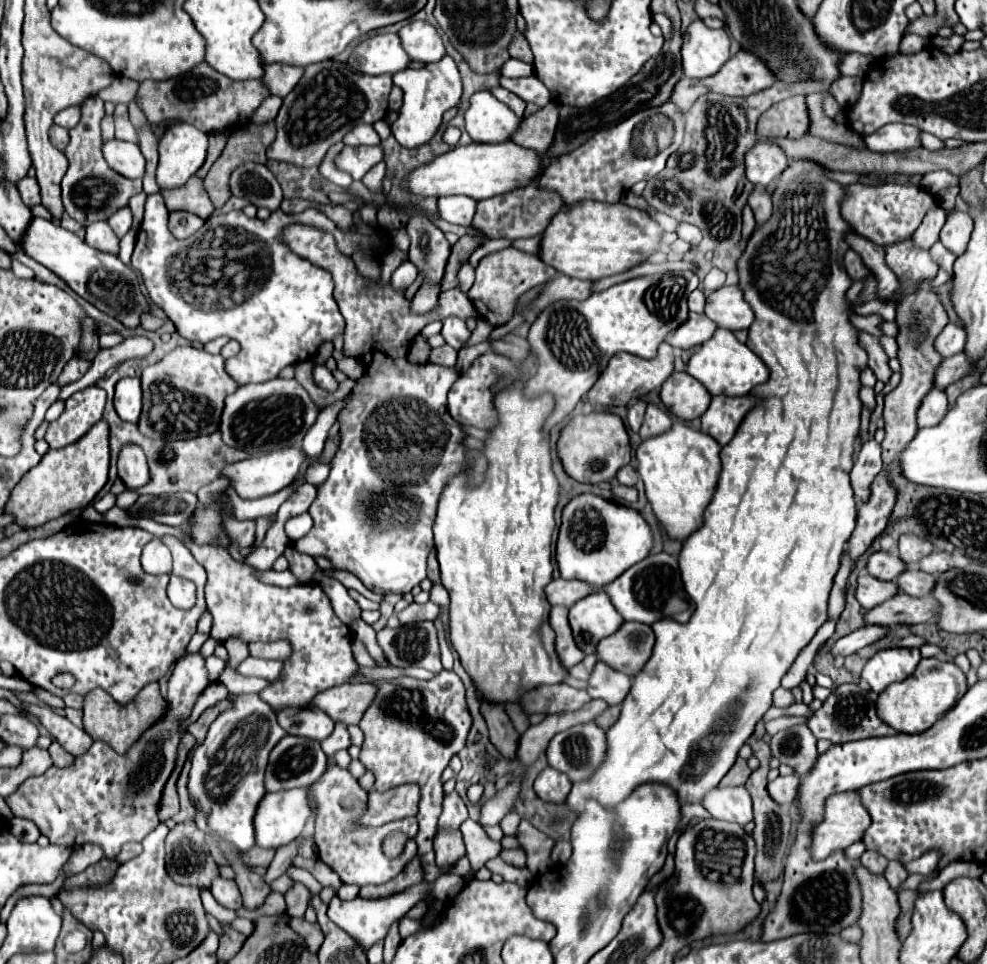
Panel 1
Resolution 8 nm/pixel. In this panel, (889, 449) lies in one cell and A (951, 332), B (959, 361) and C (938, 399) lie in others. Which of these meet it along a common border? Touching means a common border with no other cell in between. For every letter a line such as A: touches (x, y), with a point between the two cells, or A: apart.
A: touches (934, 341)
B: touches (934, 373)
C: touches (919, 407)

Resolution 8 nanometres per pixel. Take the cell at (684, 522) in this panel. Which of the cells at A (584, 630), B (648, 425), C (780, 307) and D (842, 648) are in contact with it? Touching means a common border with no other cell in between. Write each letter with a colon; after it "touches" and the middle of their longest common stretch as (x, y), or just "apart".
A: apart
B: touches (660, 433)
C: touches (712, 495)
D: apart

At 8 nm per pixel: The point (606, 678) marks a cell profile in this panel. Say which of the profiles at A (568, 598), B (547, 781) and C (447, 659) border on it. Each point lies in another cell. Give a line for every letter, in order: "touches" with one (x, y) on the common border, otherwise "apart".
A: apart
B: apart
C: apart

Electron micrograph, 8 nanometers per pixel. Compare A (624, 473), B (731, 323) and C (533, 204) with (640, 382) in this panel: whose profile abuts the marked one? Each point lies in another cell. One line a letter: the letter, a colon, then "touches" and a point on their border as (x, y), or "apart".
A: apart
B: apart
C: apart

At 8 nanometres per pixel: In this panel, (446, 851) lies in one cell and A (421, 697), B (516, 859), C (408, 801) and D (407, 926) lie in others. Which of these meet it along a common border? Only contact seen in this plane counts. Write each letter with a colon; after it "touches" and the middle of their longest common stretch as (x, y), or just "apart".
A: touches (434, 851)
B: apart
C: apart
D: apart

